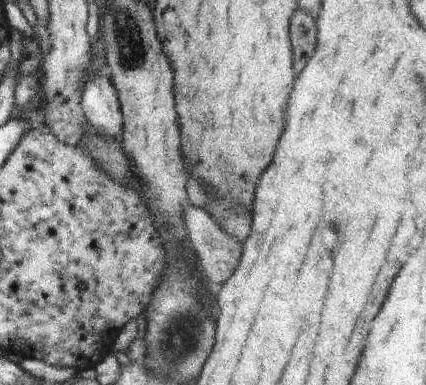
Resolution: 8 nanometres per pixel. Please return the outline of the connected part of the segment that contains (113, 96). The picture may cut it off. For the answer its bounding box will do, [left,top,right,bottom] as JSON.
[81,74,123,138]

